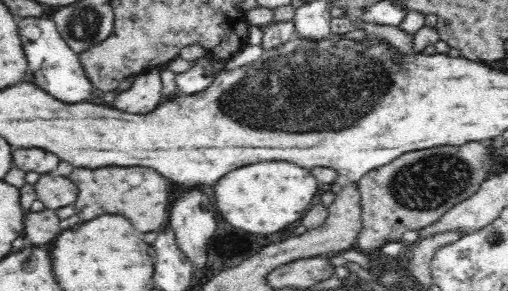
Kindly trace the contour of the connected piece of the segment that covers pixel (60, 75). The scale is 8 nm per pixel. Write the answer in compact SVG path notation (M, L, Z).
M24 18L16 19L16 26L20 39L22 39L22 47L26 53L28 68L34 73L35 86L45 90L48 94L62 102L93 102L94 104L102 104L100 98L92 98L98 96L96 88L85 74L84 67L76 54L67 44L61 34L58 32L55 22L51 18Z

